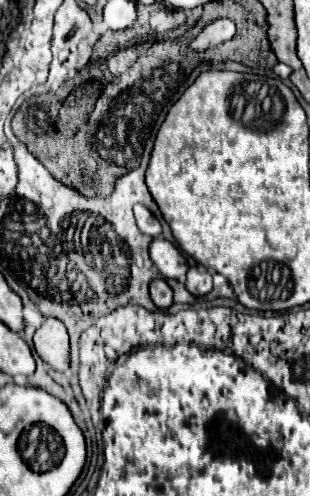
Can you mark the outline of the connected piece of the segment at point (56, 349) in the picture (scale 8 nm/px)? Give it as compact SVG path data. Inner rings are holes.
M47 318L33 336L33 344L43 362L53 366L57 372L69 368L69 334L61 320Z

